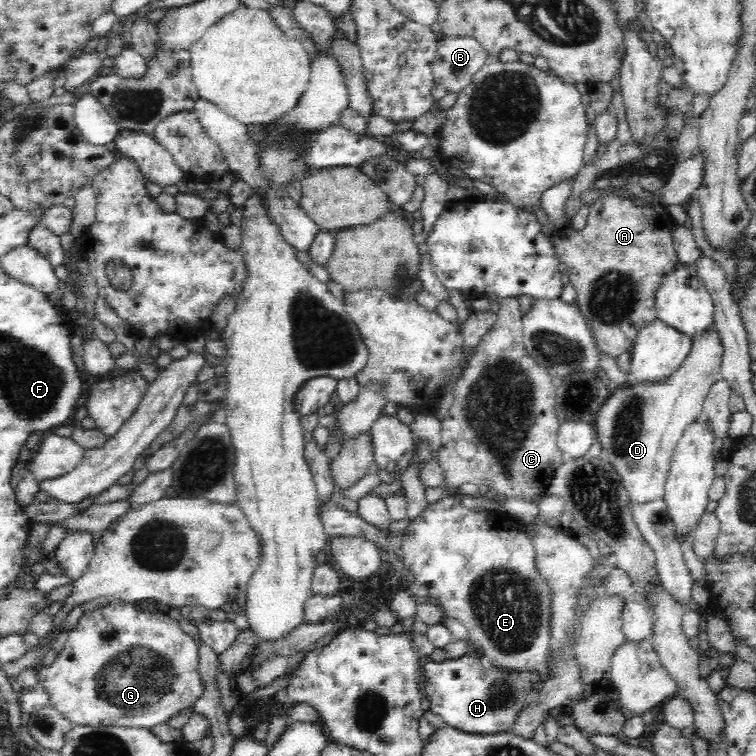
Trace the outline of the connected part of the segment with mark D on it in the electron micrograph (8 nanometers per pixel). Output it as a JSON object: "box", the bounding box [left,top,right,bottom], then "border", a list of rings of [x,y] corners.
{"box":[594,328,722,502],"border":[[[712,328],[706,336],[693,340],[692,350],[686,357],[685,363],[668,380],[661,383],[632,382],[623,388],[614,388],[607,401],[602,404],[594,423],[597,440],[602,445],[602,457],[618,471],[624,488],[635,502],[662,499],[674,449],[686,428],[703,418],[703,403],[709,394],[710,387],[722,378],[720,370],[722,352],[720,338]]]}

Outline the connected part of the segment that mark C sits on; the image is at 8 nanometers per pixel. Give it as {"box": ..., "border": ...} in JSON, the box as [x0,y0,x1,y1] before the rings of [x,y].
{"box":[437,297,563,502],"border":[[[519,297],[499,300],[500,311],[498,312],[494,328],[482,338],[478,350],[472,356],[468,357],[467,364],[462,368],[462,376],[457,380],[455,386],[454,402],[452,402],[452,406],[446,417],[441,420],[441,446],[439,447],[437,461],[444,475],[443,487],[460,486],[464,482],[474,482],[474,484],[484,484],[485,482],[490,485],[490,488],[494,488],[494,490],[500,492],[500,494],[505,494],[507,497],[533,498],[537,502],[541,493],[546,490],[546,486],[552,480],[556,469],[563,463],[560,450],[557,447],[557,434],[562,420],[556,420],[556,415],[554,414],[556,387],[551,383],[551,376],[538,363],[532,362],[530,355],[523,345],[523,318],[519,308],[520,304],[518,303]]]}

